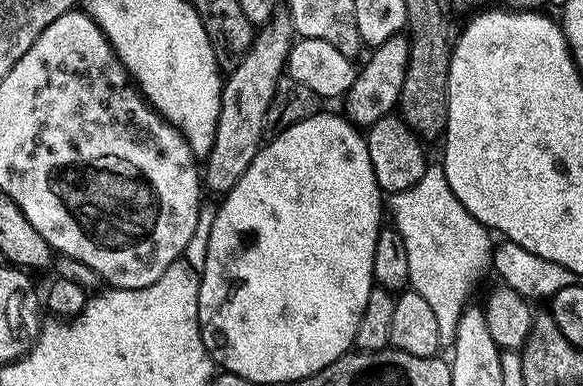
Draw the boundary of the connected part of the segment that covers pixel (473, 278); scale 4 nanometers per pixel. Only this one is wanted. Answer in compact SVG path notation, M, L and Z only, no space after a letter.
M429 163L423 177L414 186L406 191L391 195L388 200L390 218L392 216L394 227L403 236L403 245L409 259L410 274L408 275L411 289L421 294L434 311L437 318L439 344L442 348L450 348L455 345L458 322L464 309L469 305L468 300L474 284L477 282L484 268L491 265L494 240L492 234L484 224L478 222L464 206L458 201L457 196L450 188L446 180L444 167L441 163Z

